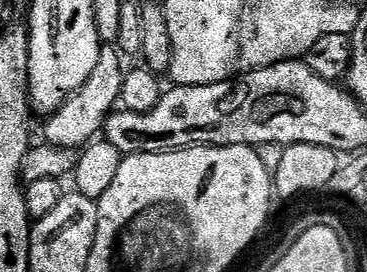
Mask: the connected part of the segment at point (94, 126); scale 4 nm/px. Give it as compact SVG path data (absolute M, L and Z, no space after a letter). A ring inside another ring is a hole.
M107 42L100 47L97 66L93 66L93 74L85 78L85 86L77 90L63 105L46 117L43 128L46 143L62 148L82 150L102 133L107 119L116 111L121 101L121 86L125 75L124 57L114 43Z

